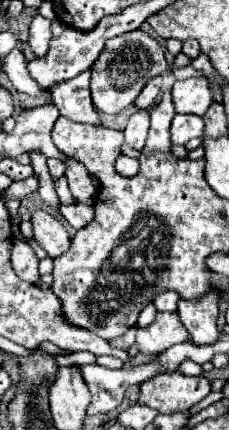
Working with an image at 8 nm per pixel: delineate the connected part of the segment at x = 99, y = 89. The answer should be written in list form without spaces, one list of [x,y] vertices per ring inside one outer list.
[[[136,29],[126,35],[110,39],[92,67],[90,89],[94,107],[102,113],[120,113],[122,109],[130,107],[136,101],[138,93],[152,77],[162,75],[166,69],[168,61],[164,57],[164,51],[158,45],[158,41],[154,41],[148,33]]]

